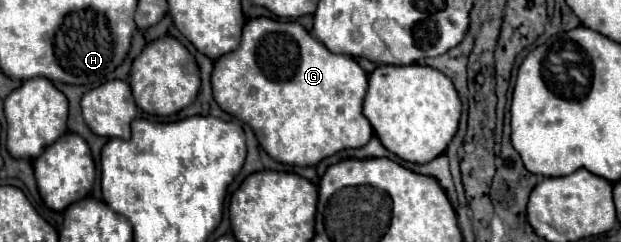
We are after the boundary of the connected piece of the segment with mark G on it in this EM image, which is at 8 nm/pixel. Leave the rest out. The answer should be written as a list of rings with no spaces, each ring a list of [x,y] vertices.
[[[270,17],[250,19],[244,25],[238,49],[214,61],[212,89],[218,105],[248,123],[262,149],[282,163],[318,165],[324,157],[348,147],[362,147],[372,137],[372,125],[362,113],[362,101],[368,89],[364,69],[350,55],[328,51],[298,21],[274,21]]]

